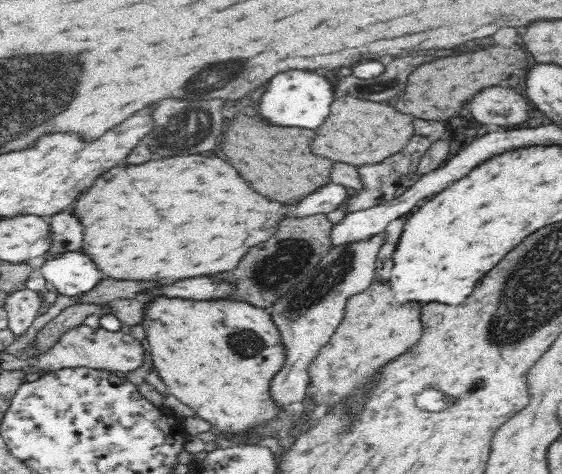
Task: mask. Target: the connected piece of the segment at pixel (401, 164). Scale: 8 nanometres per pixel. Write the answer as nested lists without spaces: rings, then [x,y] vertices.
[[[415,134],[402,150],[390,155],[387,159],[375,165],[362,165],[357,168],[357,171],[361,174],[361,180],[363,180],[365,189],[363,191],[357,191],[355,195],[346,200],[347,202],[342,206],[345,212],[349,213],[358,209],[373,207],[374,205],[385,203],[391,198],[401,195],[410,185],[415,183],[415,180],[419,179],[416,171],[420,159],[431,147],[431,144],[432,140],[430,136]]]

